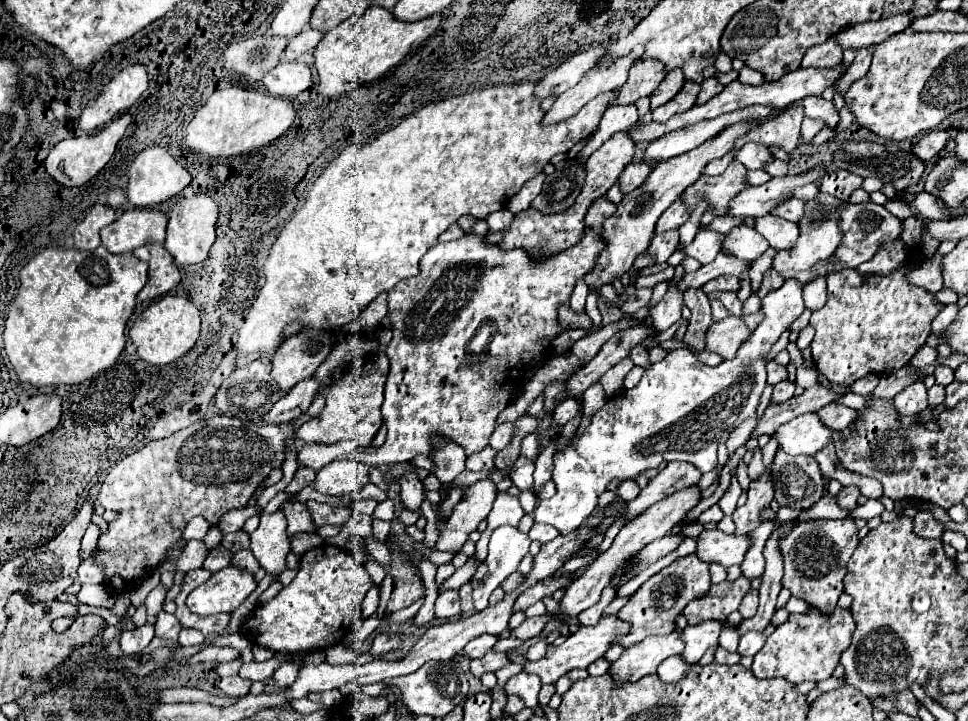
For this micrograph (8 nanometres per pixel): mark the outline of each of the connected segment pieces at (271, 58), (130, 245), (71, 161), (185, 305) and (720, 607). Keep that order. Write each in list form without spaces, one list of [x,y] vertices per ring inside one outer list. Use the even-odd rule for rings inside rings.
[[[256,36],[224,50],[224,68],[236,72],[252,82],[258,82],[268,70],[272,70],[286,48],[286,38],[278,36]]]
[[[150,208],[126,210],[118,220],[100,230],[102,244],[112,254],[132,252],[142,244],[164,242],[168,216]]]
[[[122,114],[120,118],[116,118],[110,126],[106,126],[100,132],[92,132],[92,134],[84,134],[84,136],[78,136],[78,138],[68,138],[68,140],[58,142],[46,158],[46,172],[56,182],[60,182],[62,186],[68,186],[68,188],[88,182],[90,178],[94,178],[108,164],[108,160],[112,158],[112,154],[116,150],[116,144],[124,136],[130,122],[132,122],[132,116]]]
[[[168,294],[156,302],[152,302],[132,324],[130,338],[136,346],[138,356],[148,364],[170,364],[184,356],[198,340],[200,332],[200,312],[198,308],[184,296]]]
[[[738,578],[734,582],[720,582],[710,588],[708,594],[696,598],[684,608],[688,624],[700,624],[704,620],[726,620],[726,616],[738,610],[742,598],[750,590],[748,578]]]

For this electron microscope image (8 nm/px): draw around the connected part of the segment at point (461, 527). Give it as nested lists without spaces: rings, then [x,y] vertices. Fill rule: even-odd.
[[[490,480],[468,486],[468,492],[464,494],[462,502],[458,502],[454,514],[448,518],[446,526],[442,528],[440,538],[436,542],[436,550],[458,554],[462,550],[462,544],[468,540],[468,534],[476,530],[478,524],[492,510],[496,494],[498,490]]]

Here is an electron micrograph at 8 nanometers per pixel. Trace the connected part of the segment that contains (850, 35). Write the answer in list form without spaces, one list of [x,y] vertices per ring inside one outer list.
[[[904,12],[904,14],[896,14],[896,16],[890,16],[890,18],[878,20],[878,22],[864,22],[864,24],[858,24],[858,26],[848,26],[846,30],[842,30],[838,34],[838,40],[840,40],[842,48],[876,46],[884,38],[888,38],[890,34],[908,30],[914,20],[916,20],[914,14]]]

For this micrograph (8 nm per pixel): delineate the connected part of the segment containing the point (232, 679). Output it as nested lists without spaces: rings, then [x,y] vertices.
[[[228,676],[228,678],[222,678],[220,688],[222,688],[222,692],[226,692],[228,696],[246,696],[250,684],[252,684],[250,680],[244,680],[244,678],[240,678],[240,676]]]

